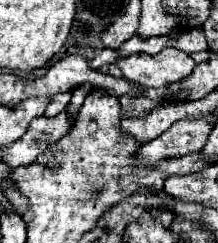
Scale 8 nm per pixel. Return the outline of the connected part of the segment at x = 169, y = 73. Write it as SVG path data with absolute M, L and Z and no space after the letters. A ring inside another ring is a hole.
M163 49L159 55L153 57L137 53L119 59L117 65L123 71L123 75L133 83L145 87L163 87L185 79L193 71L195 61L191 59L191 55L179 49Z

